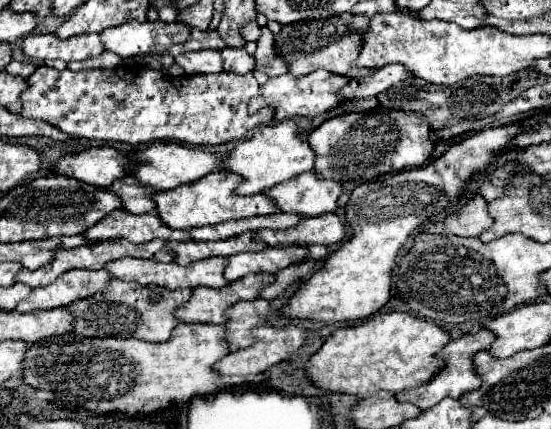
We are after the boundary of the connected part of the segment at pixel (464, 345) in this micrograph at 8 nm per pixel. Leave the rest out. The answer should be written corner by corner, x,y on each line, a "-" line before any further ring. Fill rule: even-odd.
480,328
478,332
474,334
464,334
452,342
446,344
446,348
440,352
442,358
446,360
446,366
432,378
432,382
428,384
422,384
414,390
406,390
402,394
398,394
398,400
404,400
404,402
412,402
416,404
418,408
422,410
428,410
432,408
434,404
438,404
442,398
450,396
450,398
460,398
462,394
466,392
472,392
472,390
478,390
478,386
482,386
482,378
478,376
478,372
474,370
474,354
478,350
484,350
484,348
490,348
490,344
494,342
494,334
488,330
488,328

